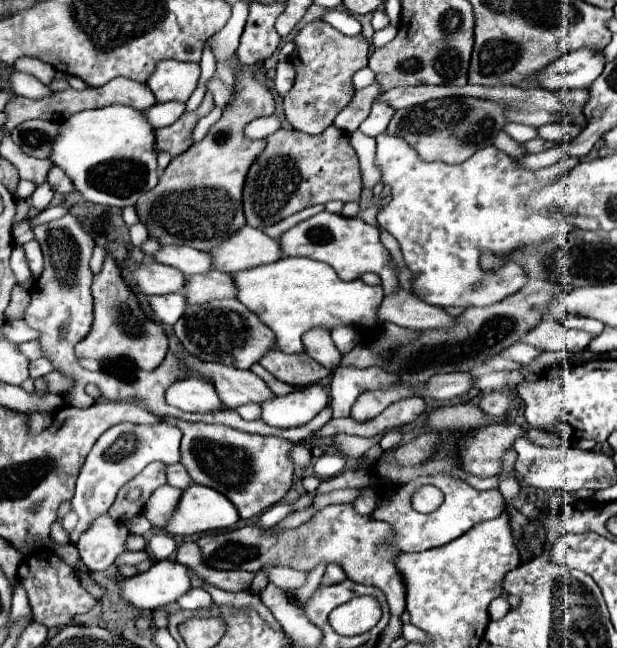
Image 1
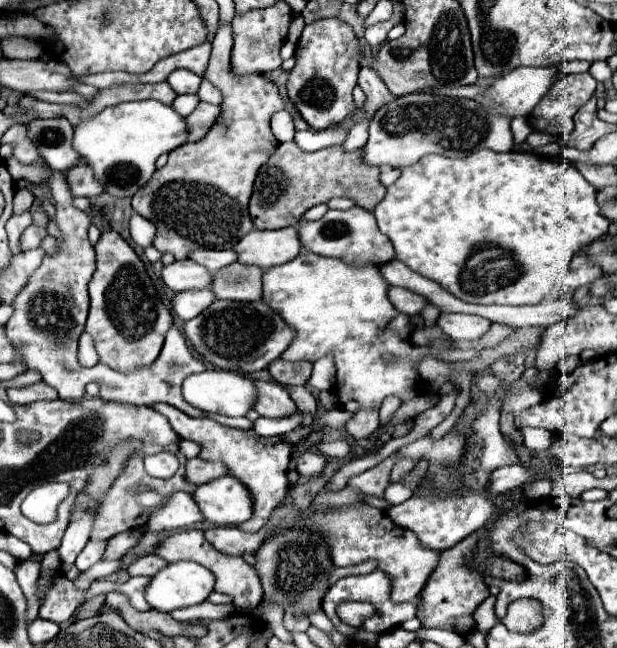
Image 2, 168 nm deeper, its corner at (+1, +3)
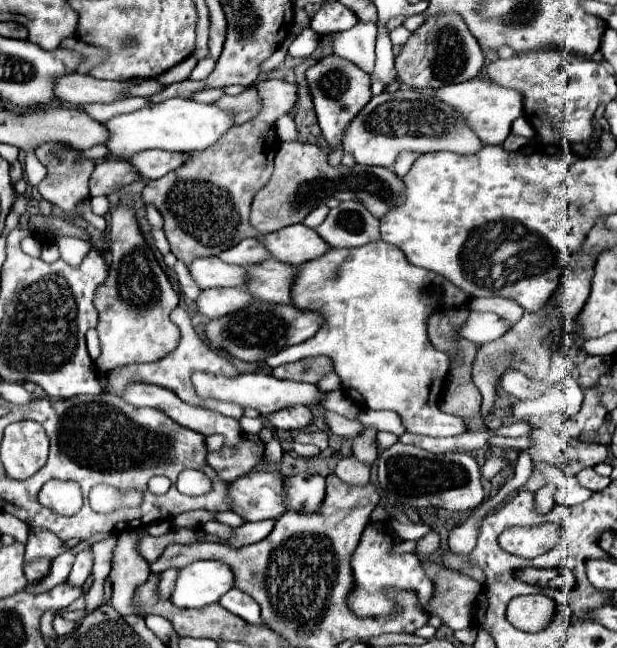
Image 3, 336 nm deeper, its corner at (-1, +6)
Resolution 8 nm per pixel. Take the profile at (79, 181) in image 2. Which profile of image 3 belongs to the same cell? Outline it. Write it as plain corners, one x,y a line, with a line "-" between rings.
108,158
104,162
98,162
90,176
90,196
110,196
122,186
134,182
136,178
138,176
132,176
128,164
116,158

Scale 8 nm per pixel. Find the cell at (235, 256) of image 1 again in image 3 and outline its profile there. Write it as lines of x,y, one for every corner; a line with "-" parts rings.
304,224
286,226
282,230
258,236
258,240
272,254
272,258
292,266
300,266
308,260
314,260
328,250
324,240
320,240
318,232

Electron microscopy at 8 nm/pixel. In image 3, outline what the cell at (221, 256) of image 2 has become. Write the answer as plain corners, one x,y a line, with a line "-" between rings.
246,238
246,240
238,242
236,246
220,252
218,258
228,264
248,266
248,264
258,264
270,256
268,256
268,252
264,252
264,246
256,238

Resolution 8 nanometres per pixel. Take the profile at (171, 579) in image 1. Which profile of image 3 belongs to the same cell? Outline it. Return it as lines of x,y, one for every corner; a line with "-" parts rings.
200,560
178,570
170,602
178,608
202,608
218,602
234,584
234,574
220,560

